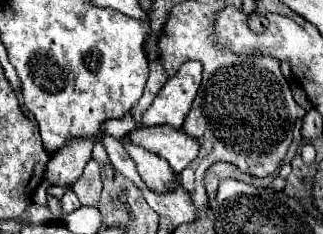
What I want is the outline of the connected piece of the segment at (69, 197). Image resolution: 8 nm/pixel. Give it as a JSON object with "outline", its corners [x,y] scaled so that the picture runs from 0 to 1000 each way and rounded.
{"outline":[[[211,812],[211,821],[192,838],[192,897],[198,897],[198,915],[229,906],[229,897],[248,889],[248,880],[254,880],[254,872],[248,872],[241,838],[235,838],[223,812]]]}

